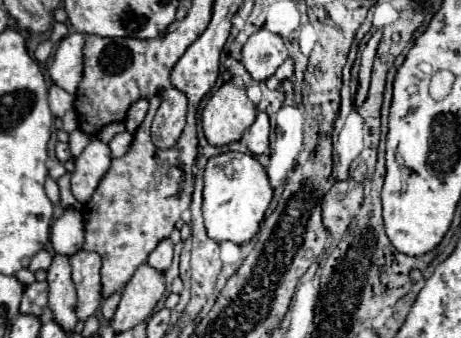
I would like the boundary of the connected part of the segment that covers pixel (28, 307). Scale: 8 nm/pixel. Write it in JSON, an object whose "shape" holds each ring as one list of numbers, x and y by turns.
{"shape":[[34,281,24,289,20,313,28,315,42,315,48,305,48,283,46,281]]}

